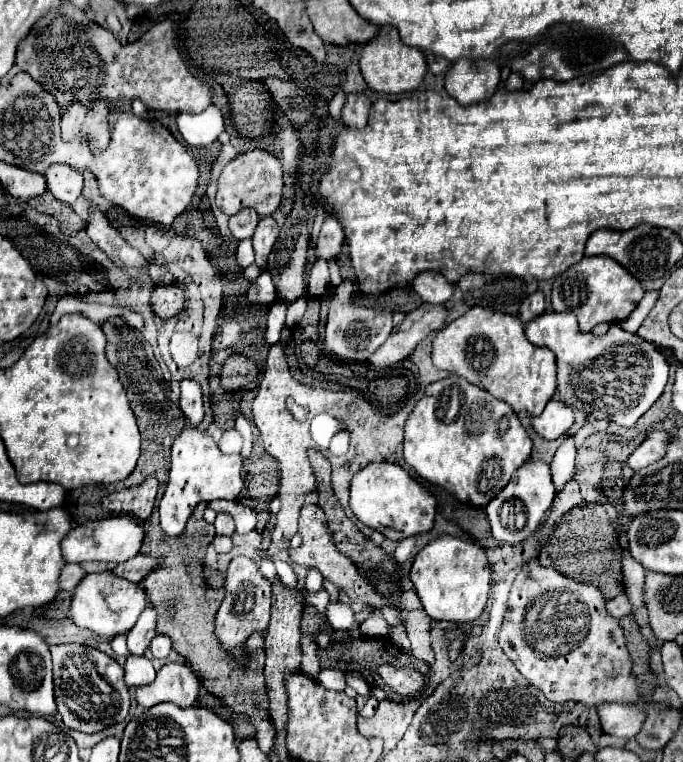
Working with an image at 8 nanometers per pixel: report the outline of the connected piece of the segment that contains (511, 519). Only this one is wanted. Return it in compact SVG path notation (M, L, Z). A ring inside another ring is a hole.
M526 461L510 479L510 483L486 505L486 515L492 527L492 537L496 541L504 541L508 545L522 545L542 523L546 511L550 509L556 497L556 489L552 485L550 467L542 461Z

